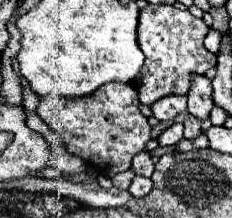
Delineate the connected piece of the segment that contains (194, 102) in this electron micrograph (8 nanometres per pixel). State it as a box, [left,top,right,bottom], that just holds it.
[187,76,213,120]

